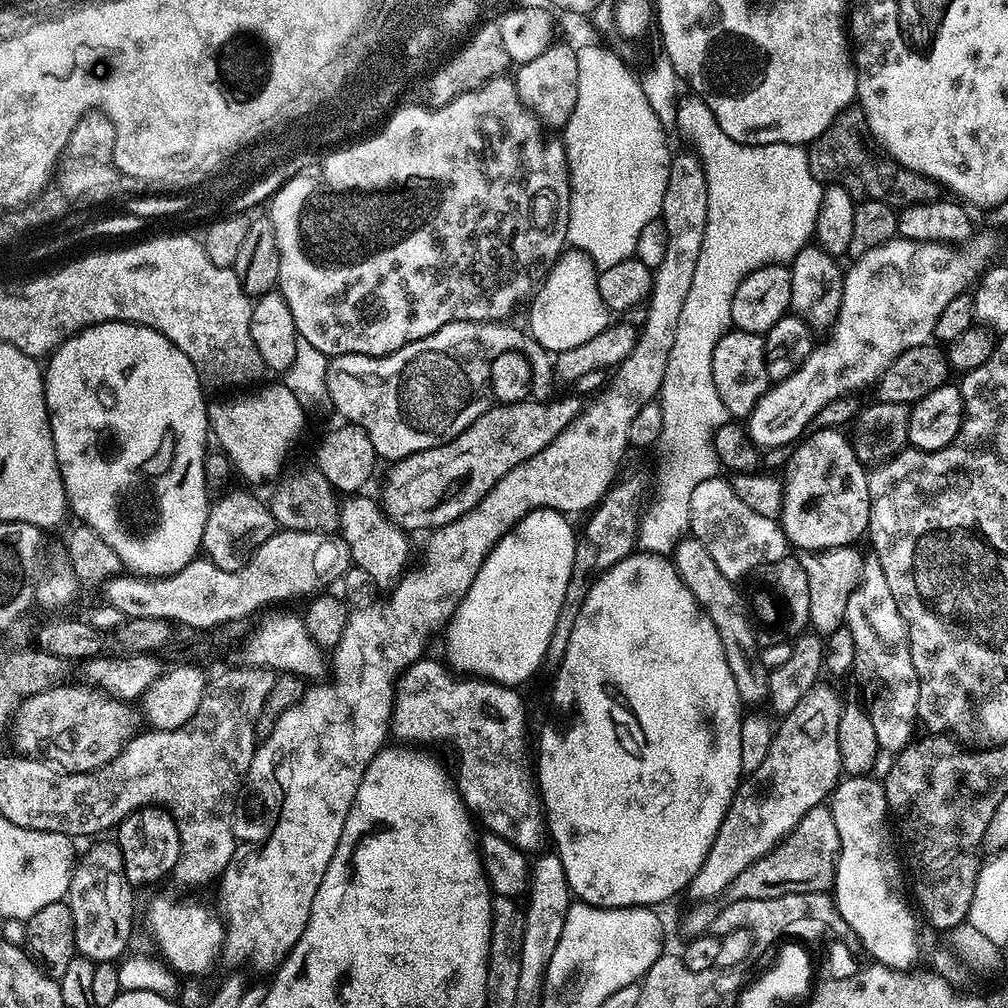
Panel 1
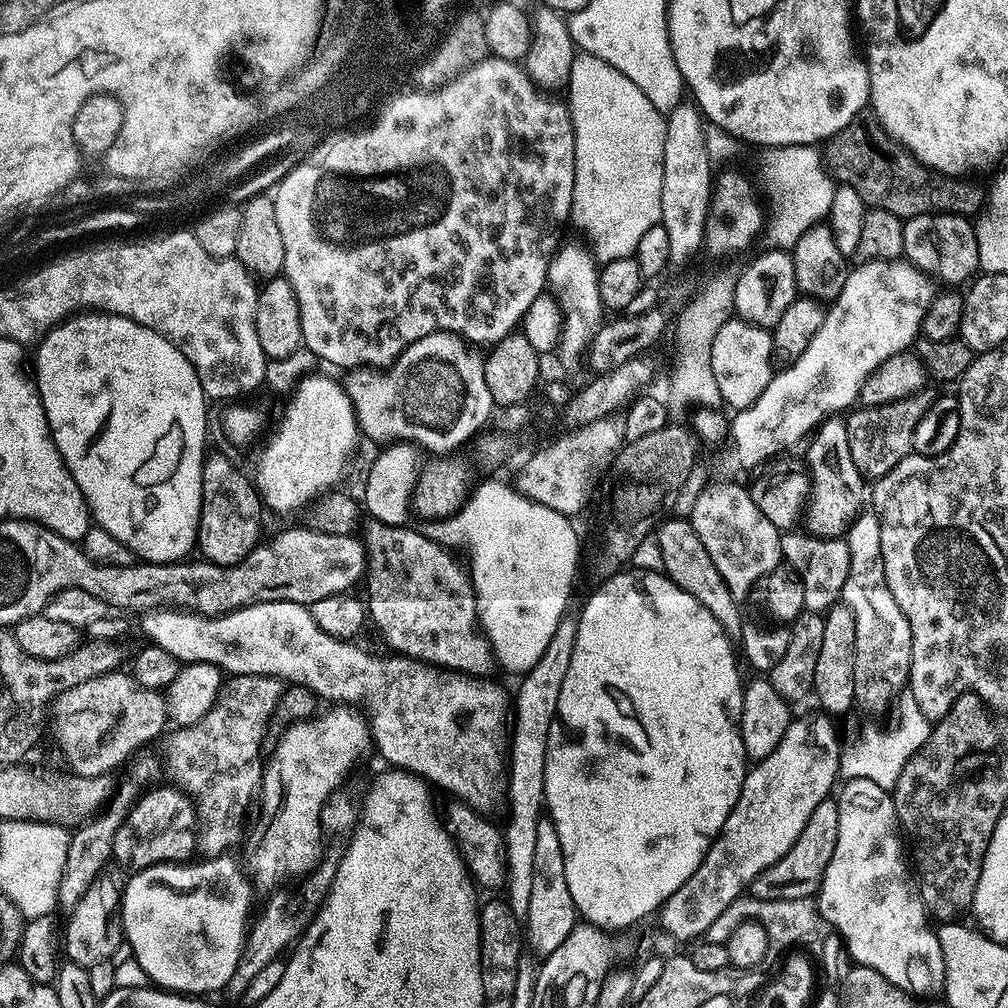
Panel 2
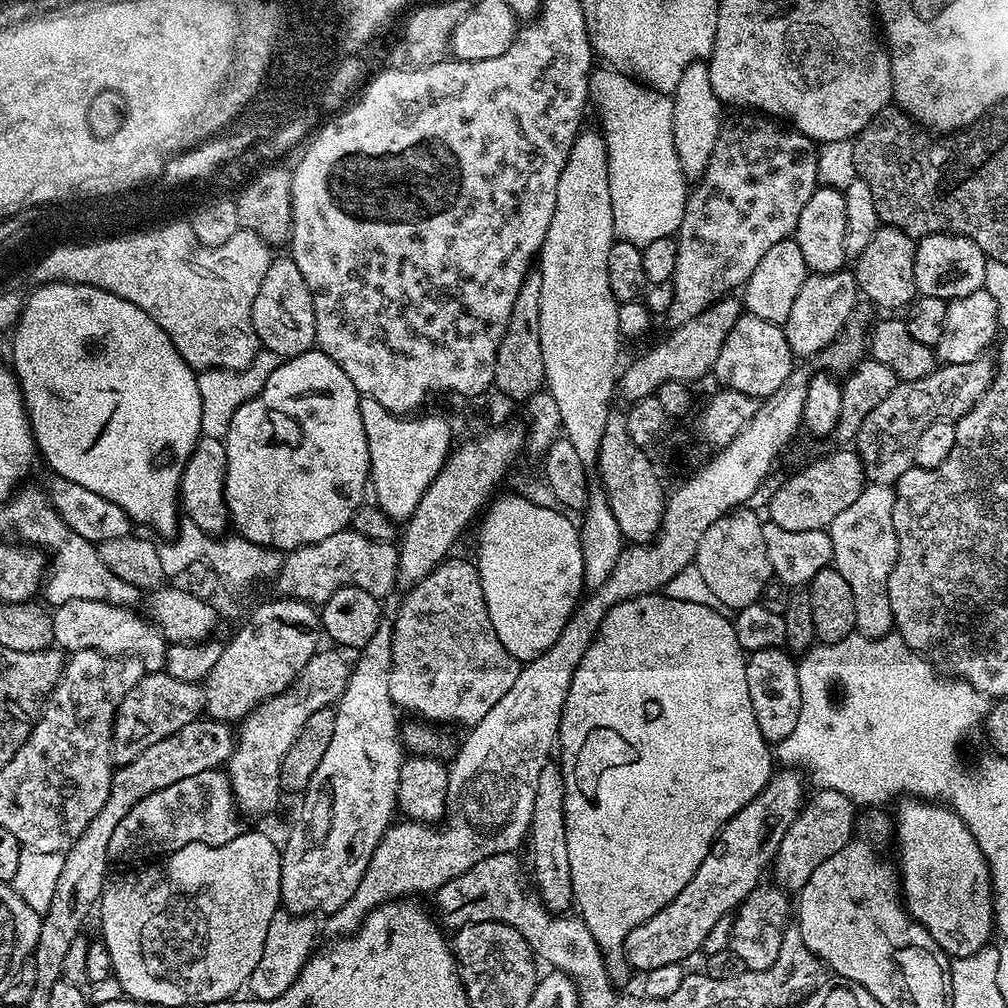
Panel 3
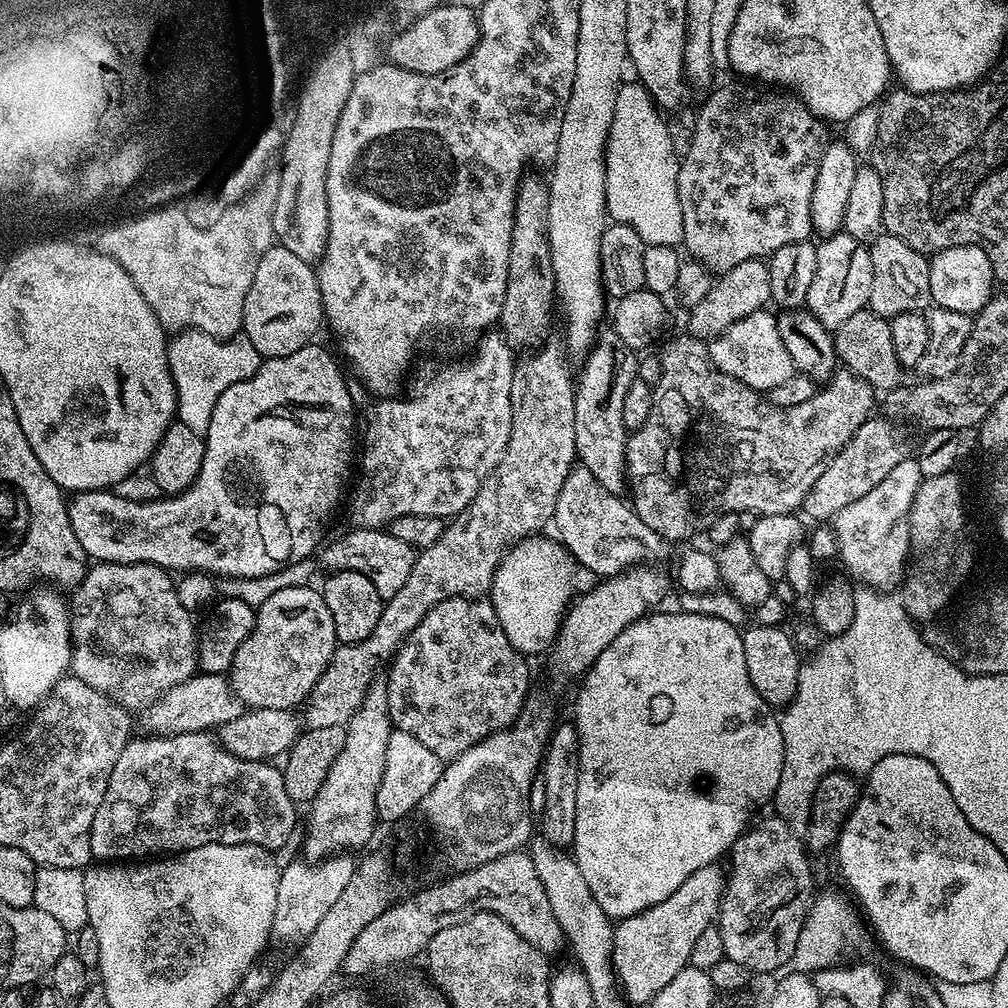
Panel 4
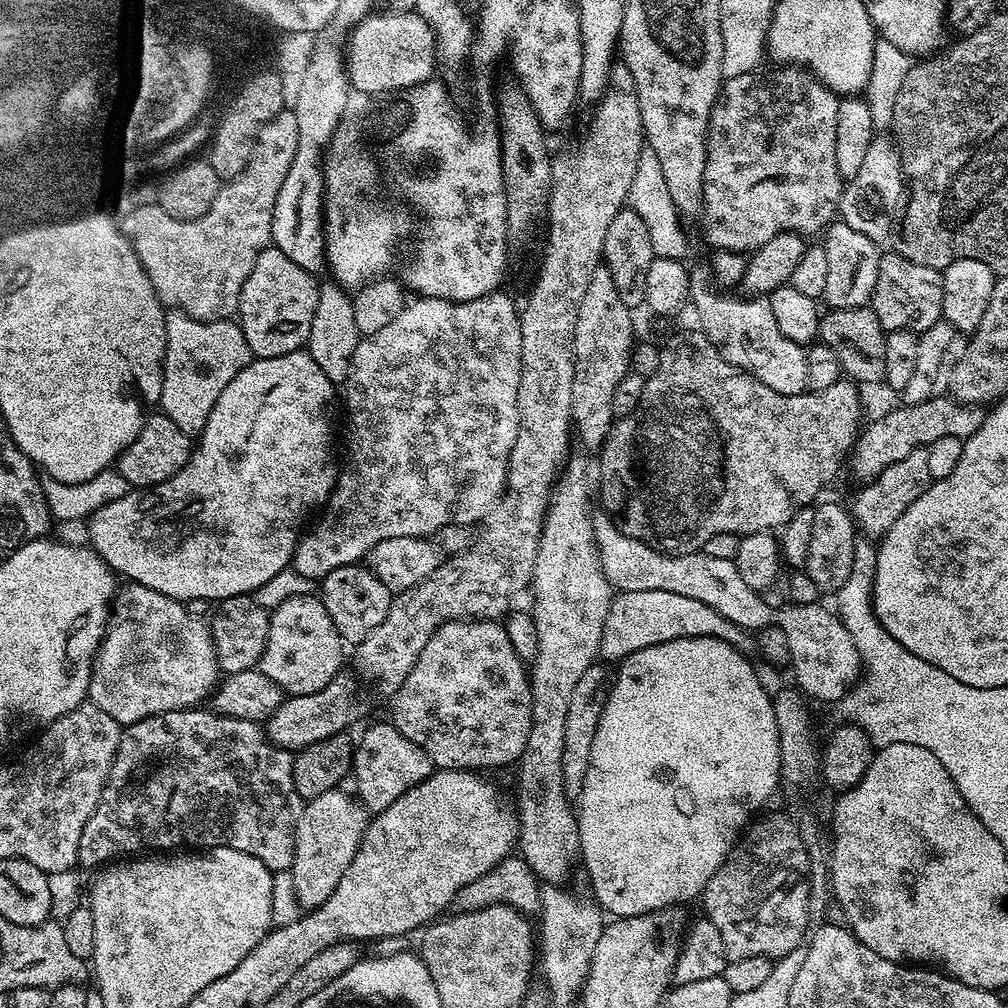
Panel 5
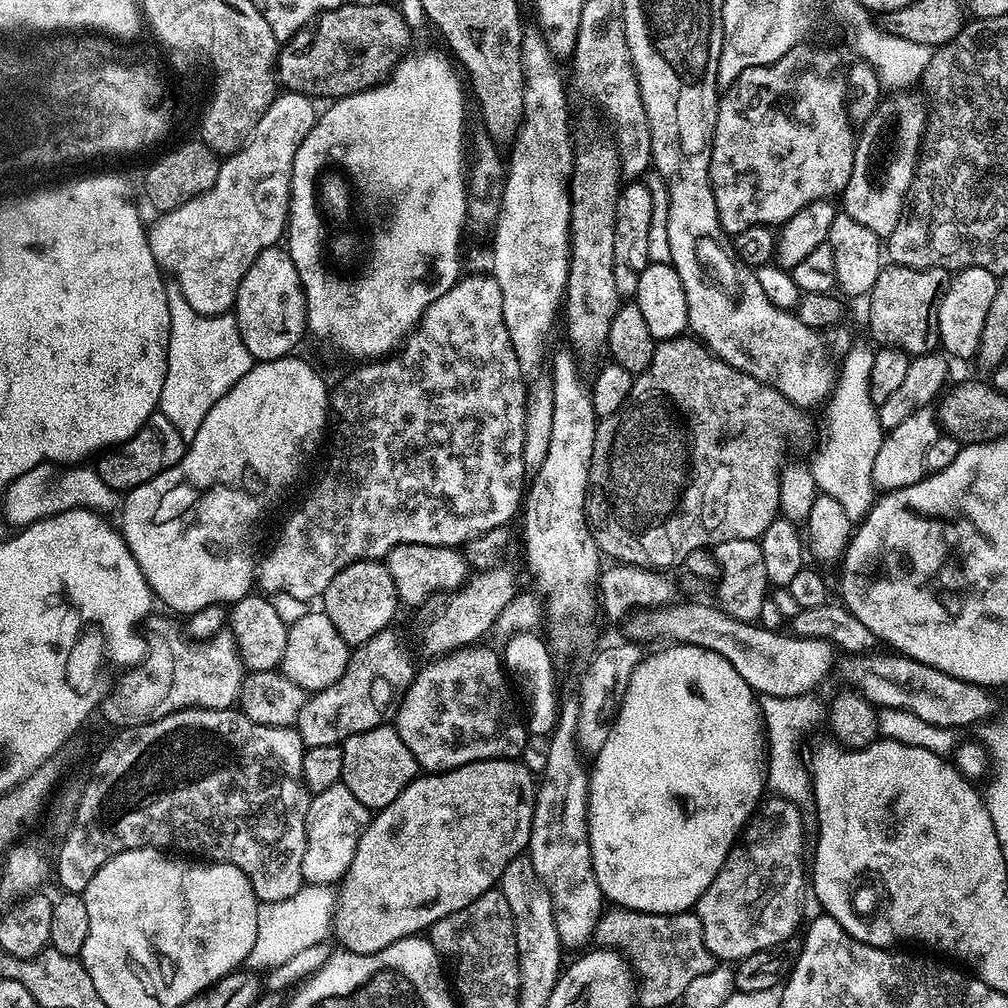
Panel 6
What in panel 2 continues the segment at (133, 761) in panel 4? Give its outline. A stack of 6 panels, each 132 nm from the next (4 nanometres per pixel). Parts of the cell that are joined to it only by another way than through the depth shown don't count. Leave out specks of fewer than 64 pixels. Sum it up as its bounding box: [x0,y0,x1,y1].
[112,786,198,870]

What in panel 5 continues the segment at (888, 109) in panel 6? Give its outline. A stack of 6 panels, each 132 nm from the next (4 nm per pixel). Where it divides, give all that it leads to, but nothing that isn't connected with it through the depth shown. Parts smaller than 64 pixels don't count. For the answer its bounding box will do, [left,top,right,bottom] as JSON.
[838,134,906,246]

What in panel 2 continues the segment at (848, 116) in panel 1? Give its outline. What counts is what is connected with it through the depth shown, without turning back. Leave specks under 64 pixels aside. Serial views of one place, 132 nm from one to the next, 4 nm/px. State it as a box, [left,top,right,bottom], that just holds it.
[826,118,986,218]

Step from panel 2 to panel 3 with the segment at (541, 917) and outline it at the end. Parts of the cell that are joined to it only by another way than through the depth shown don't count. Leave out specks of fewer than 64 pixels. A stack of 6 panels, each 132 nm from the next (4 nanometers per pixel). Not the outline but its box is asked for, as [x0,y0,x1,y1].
[526,762,574,914]

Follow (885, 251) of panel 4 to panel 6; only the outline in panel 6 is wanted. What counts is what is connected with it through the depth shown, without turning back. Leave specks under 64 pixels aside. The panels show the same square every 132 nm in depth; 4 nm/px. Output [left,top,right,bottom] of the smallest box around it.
[867,263,950,357]

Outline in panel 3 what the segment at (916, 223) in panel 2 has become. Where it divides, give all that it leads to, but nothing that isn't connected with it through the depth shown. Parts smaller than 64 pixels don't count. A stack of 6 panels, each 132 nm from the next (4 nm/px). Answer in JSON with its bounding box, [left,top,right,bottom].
[914,232,988,300]

